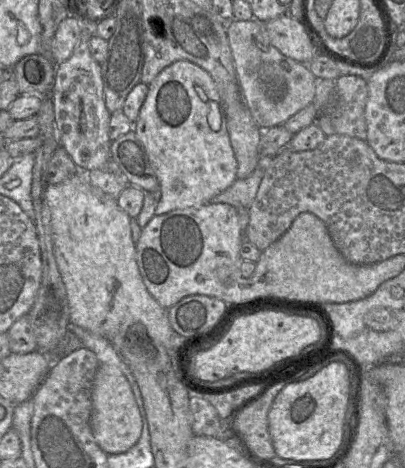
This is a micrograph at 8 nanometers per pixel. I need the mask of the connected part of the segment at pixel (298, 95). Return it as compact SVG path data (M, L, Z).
M234 19L227 23L226 33L242 98L261 129L282 125L313 103L317 78L306 64L285 56L271 44L264 24L255 19Z

